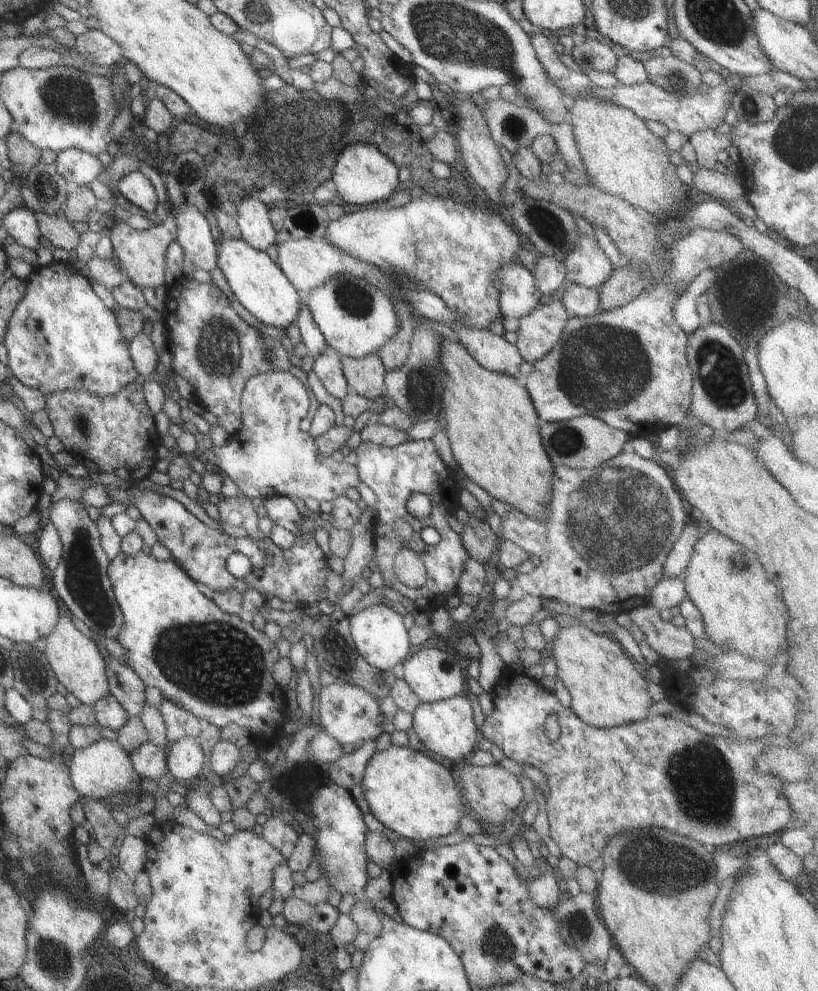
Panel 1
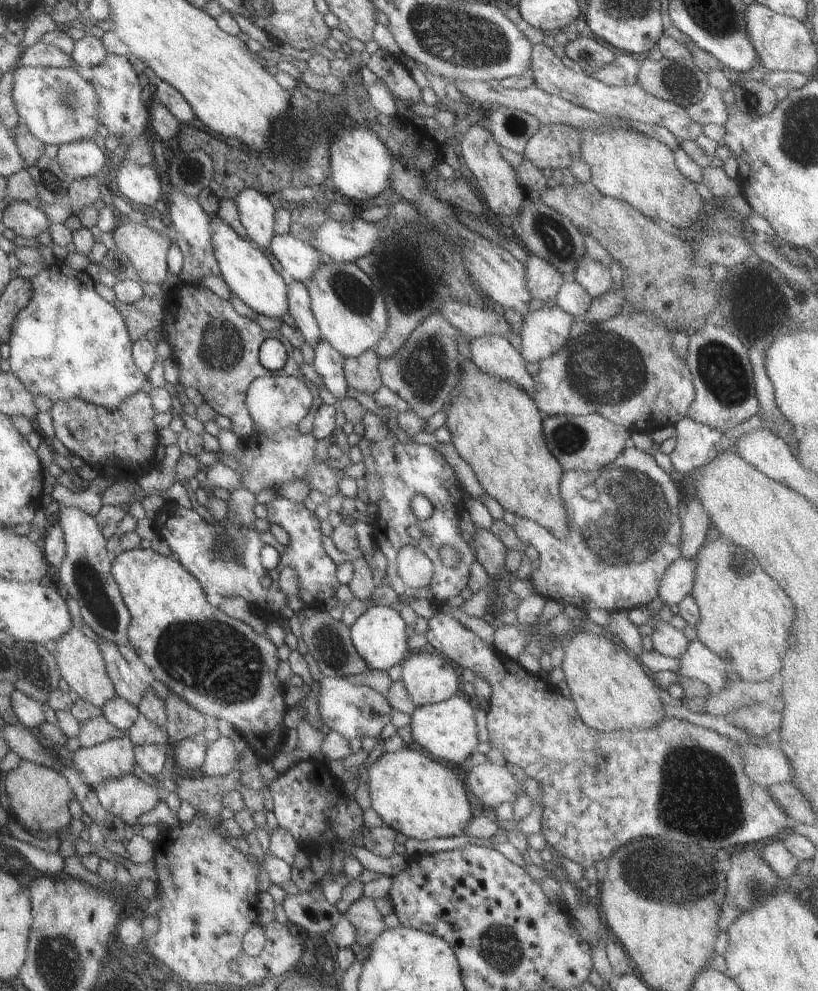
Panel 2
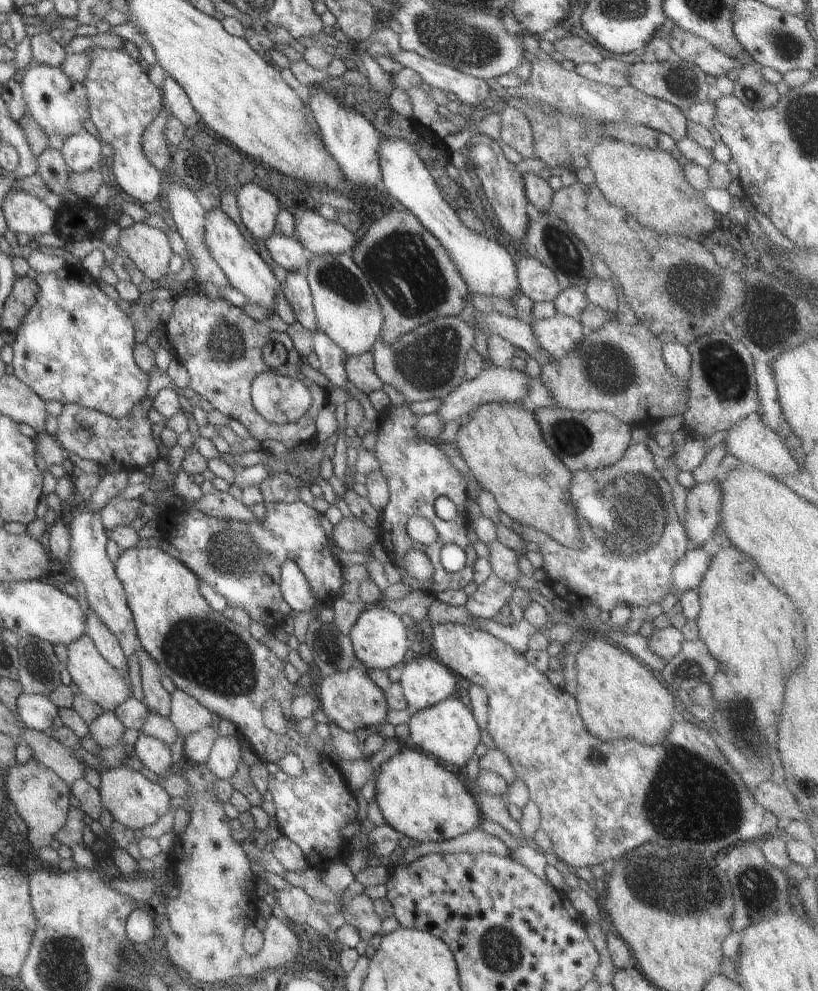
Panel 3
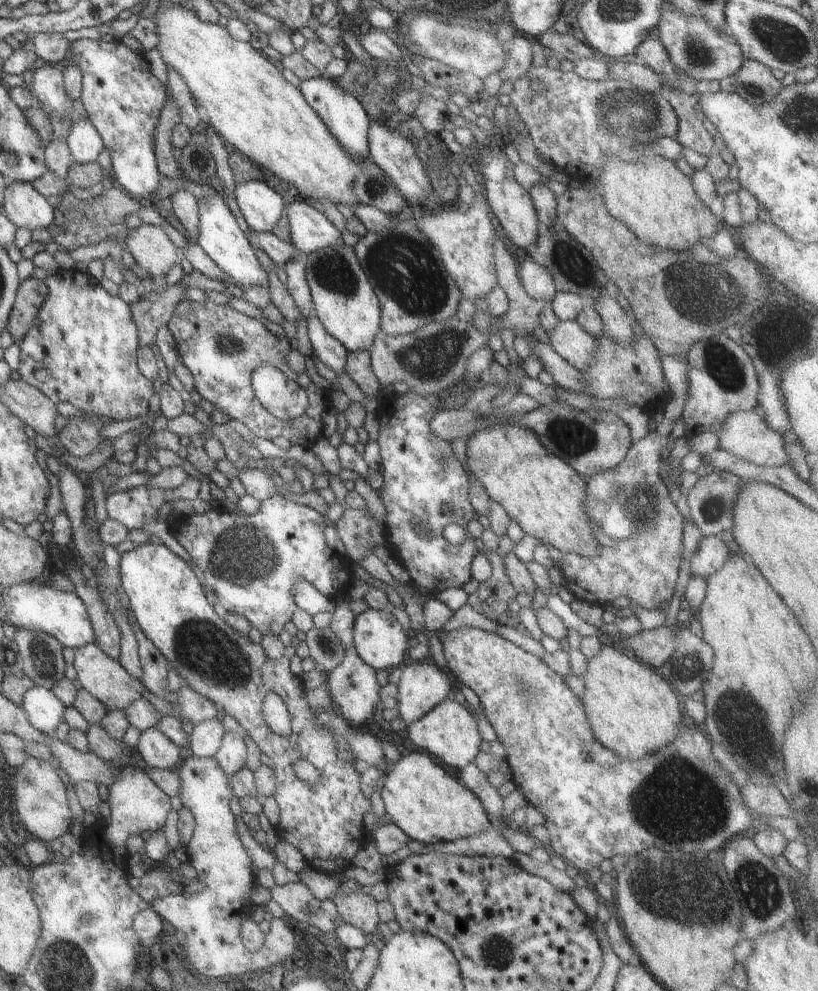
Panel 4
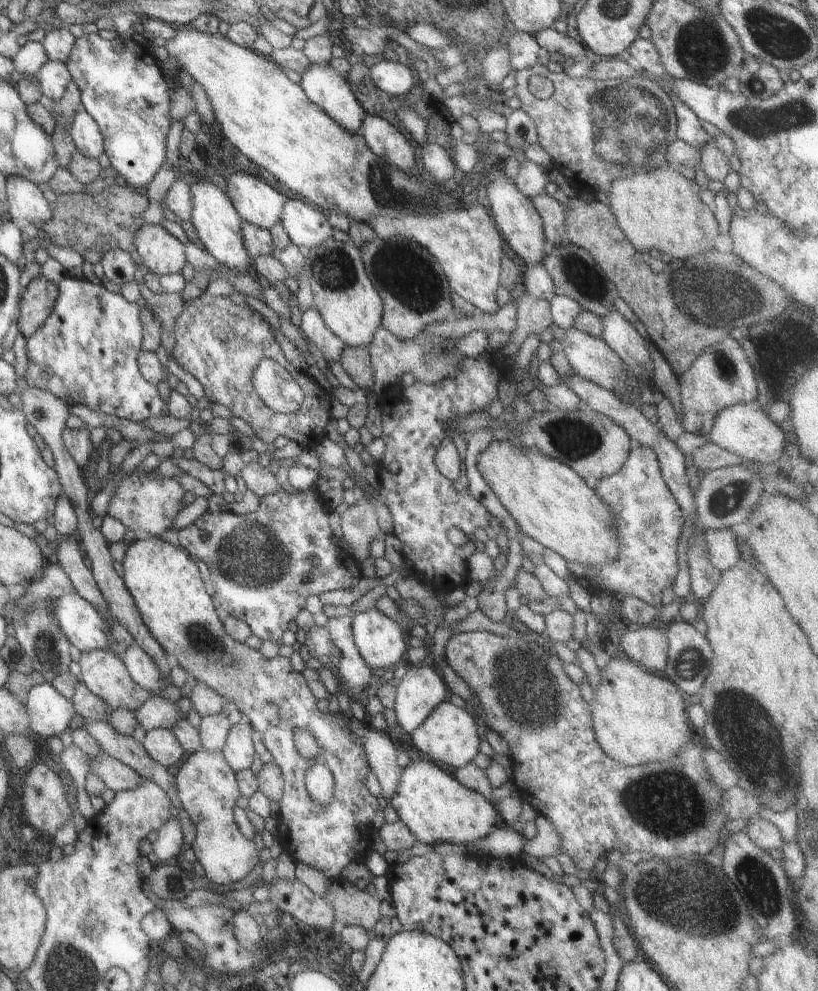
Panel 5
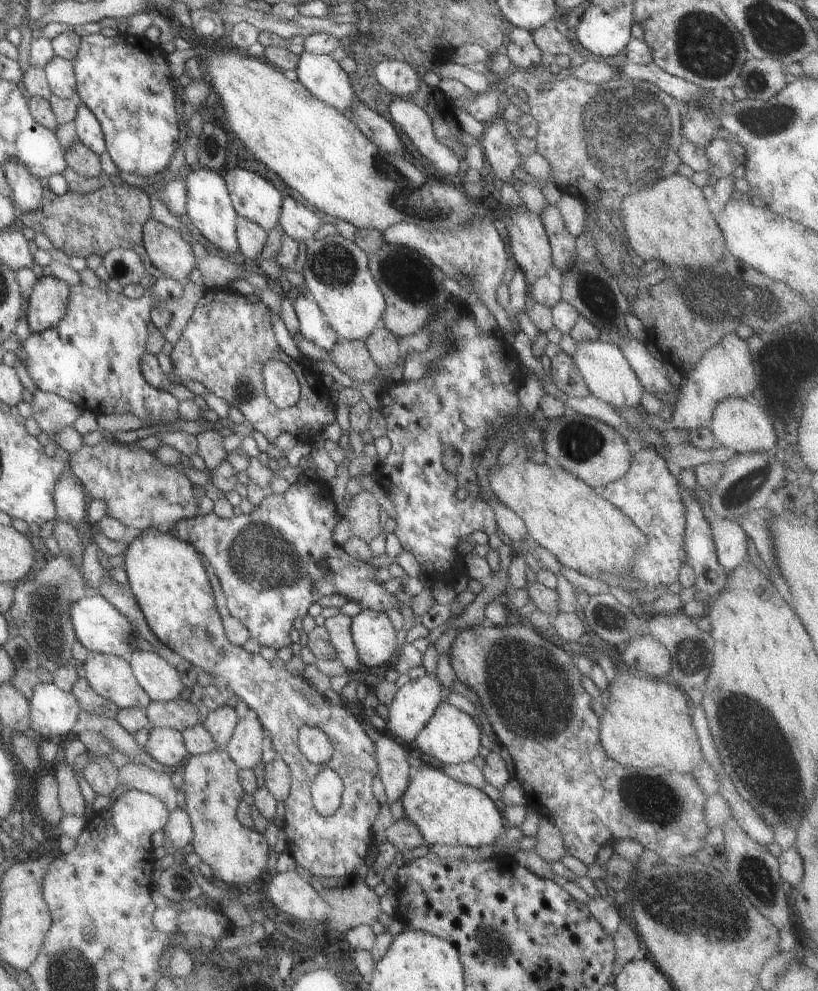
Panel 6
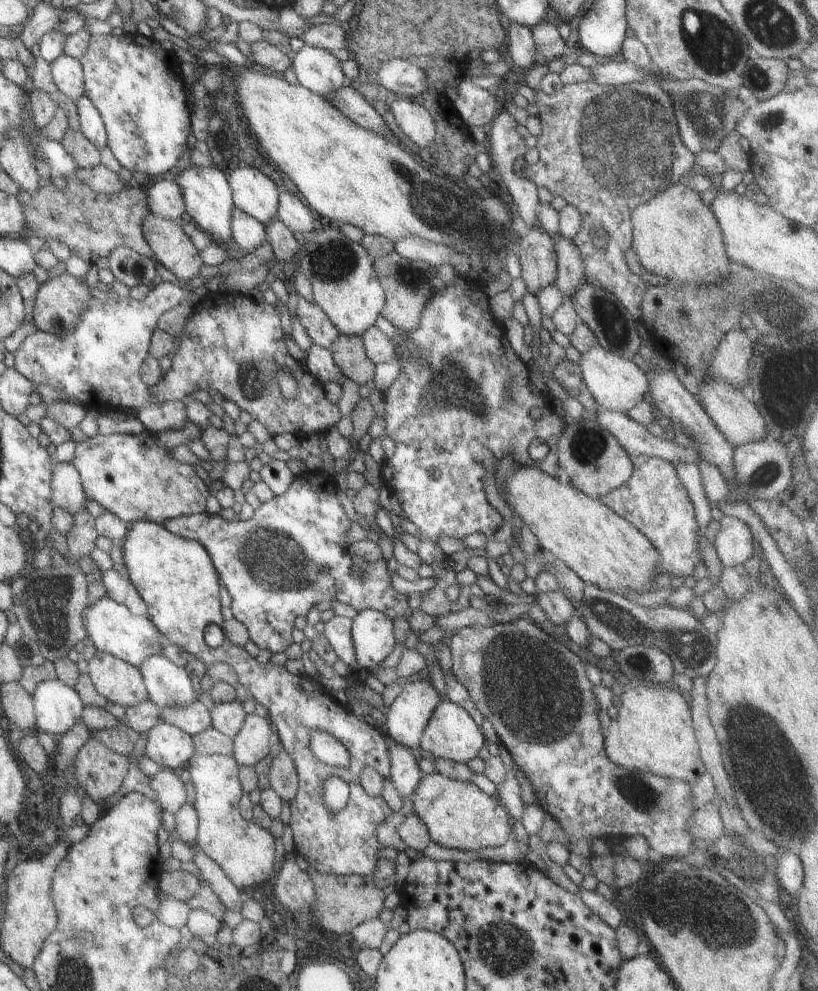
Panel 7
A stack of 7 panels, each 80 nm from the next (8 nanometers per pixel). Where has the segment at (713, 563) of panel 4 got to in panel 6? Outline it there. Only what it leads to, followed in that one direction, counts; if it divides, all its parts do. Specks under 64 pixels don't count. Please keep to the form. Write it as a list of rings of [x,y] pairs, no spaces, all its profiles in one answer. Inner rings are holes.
[[[721,519],[711,524],[710,535],[717,562],[726,573],[747,560],[747,538],[735,519]]]

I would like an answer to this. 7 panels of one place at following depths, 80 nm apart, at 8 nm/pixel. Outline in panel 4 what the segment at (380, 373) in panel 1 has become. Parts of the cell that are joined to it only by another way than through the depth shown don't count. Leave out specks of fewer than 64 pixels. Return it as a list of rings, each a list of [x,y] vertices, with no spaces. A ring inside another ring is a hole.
[[[367,349],[349,351],[346,354],[344,368],[342,370],[349,376],[363,393],[363,409],[365,416],[362,426],[368,434],[368,441],[377,440],[378,420],[375,409],[380,402],[378,396],[378,384],[370,367],[370,354]]]

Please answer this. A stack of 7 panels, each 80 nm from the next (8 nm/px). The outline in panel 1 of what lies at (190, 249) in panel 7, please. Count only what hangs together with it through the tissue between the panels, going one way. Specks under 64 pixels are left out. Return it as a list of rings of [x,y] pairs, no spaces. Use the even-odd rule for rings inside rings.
[[[171,213],[166,215],[164,221],[145,230],[133,229],[126,223],[114,221],[114,224],[106,230],[106,234],[110,240],[111,254],[115,254],[119,258],[123,274],[126,275],[125,279],[129,279],[140,289],[155,288],[164,284],[164,254],[175,238],[175,225],[176,222],[173,222]]]

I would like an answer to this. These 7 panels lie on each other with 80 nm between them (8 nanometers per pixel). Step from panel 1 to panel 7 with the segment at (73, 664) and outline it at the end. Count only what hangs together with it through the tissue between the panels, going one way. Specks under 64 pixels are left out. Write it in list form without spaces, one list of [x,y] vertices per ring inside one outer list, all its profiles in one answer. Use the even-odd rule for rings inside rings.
[[[96,650],[87,661],[87,674],[93,688],[109,702],[127,708],[147,699],[138,668],[113,655]]]

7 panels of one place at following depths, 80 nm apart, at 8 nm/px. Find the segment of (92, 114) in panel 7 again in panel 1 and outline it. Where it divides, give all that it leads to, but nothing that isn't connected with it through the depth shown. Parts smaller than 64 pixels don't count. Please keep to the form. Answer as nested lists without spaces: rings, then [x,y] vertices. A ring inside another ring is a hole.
[[[79,149],[62,150],[56,154],[53,163],[66,182],[78,186],[87,185],[104,169],[97,155]]]

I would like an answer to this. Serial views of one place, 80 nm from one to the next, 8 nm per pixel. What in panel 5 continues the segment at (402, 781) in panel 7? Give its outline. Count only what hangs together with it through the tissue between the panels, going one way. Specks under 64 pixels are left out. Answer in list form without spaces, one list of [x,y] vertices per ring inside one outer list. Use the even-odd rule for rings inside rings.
[[[369,730],[367,734],[359,737],[357,742],[363,747],[370,772],[375,774],[381,787],[380,794],[387,802],[398,785],[402,769],[395,761],[398,751],[386,732],[378,730]]]

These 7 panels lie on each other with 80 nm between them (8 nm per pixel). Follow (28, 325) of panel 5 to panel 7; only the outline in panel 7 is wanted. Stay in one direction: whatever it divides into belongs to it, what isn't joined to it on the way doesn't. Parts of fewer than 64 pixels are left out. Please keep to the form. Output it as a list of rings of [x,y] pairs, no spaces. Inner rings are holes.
[[[67,273],[48,278],[35,292],[32,315],[37,331],[67,333],[92,296],[78,278]]]

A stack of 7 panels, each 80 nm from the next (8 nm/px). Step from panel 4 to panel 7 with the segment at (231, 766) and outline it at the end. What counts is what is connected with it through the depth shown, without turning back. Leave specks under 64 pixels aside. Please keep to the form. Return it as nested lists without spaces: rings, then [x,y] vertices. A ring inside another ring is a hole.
[[[246,714],[241,728],[233,735],[232,756],[237,764],[253,767],[265,755],[272,753],[269,747],[271,734],[276,734],[273,723],[263,716]]]

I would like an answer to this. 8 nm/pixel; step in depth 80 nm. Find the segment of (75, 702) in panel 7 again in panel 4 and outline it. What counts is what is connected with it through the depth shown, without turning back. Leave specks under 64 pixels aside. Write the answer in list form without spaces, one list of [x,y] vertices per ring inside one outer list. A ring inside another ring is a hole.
[[[35,685],[23,693],[20,707],[35,730],[54,734],[63,720],[66,706],[57,700],[52,689]]]

